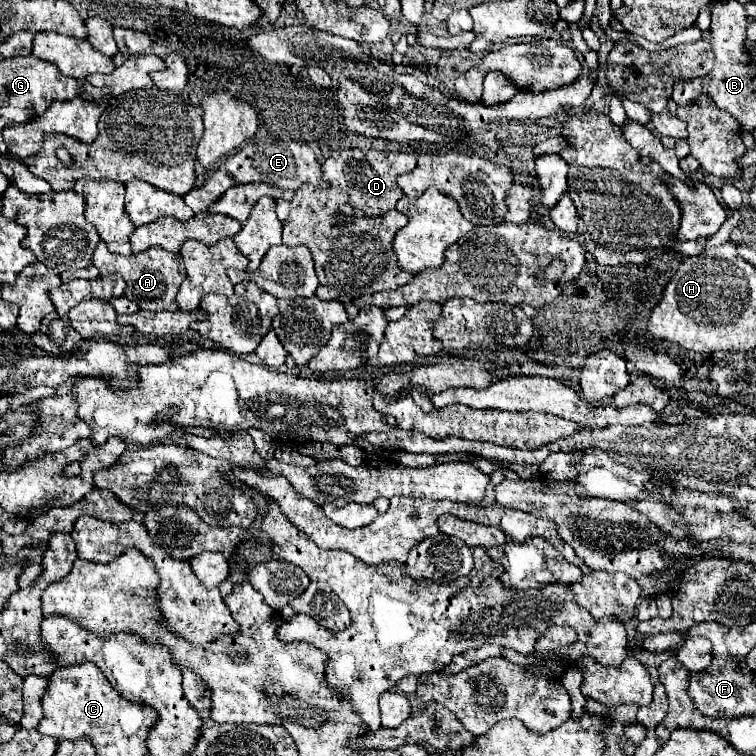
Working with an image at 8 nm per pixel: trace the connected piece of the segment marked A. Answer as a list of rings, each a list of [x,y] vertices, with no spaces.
[[[101,240],[93,252],[93,264],[97,266],[101,276],[109,276],[113,272],[121,274],[127,282],[125,296],[139,304],[141,310],[177,310],[175,294],[185,280],[185,262],[181,260],[179,252],[165,252],[163,248],[147,248],[145,252],[121,256],[111,254],[107,250],[107,244]]]

